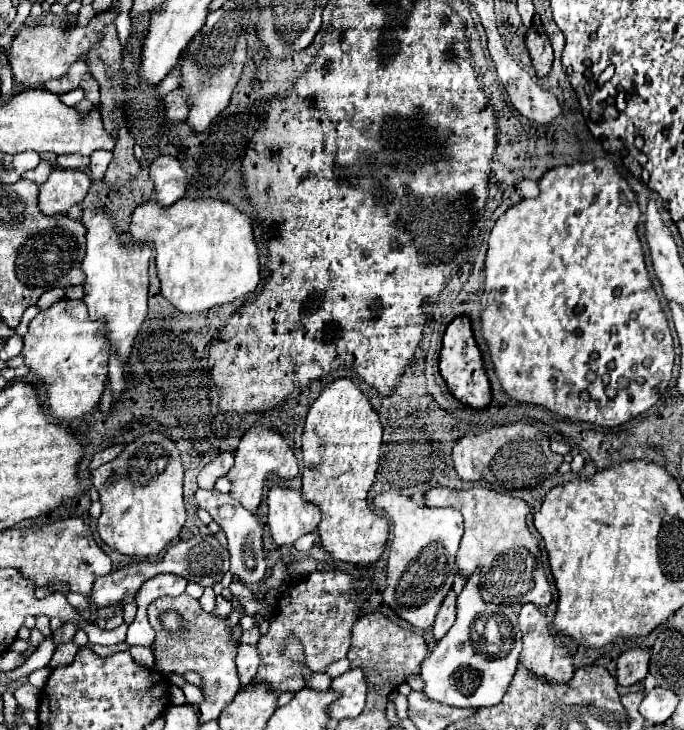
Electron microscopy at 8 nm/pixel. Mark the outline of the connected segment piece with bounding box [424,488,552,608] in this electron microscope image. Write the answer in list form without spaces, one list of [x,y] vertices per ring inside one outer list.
[[[432,488],[424,494],[424,504],[430,508],[450,506],[462,512],[466,532],[460,542],[456,566],[462,578],[470,578],[480,568],[480,596],[484,602],[500,606],[534,604],[538,608],[544,608],[552,602],[550,584],[540,560],[538,540],[530,534],[526,524],[530,508],[524,500],[488,488]]]

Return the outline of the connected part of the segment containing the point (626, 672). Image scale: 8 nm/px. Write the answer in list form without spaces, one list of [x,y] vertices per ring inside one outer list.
[[[632,648],[624,652],[618,658],[618,668],[616,668],[616,680],[622,686],[636,684],[646,678],[648,674],[648,664],[650,664],[650,652],[642,648]]]

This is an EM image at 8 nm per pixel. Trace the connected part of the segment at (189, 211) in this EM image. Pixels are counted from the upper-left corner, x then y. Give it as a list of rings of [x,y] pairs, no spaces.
[[[182,198],[164,208],[150,200],[134,210],[130,234],[134,240],[154,244],[162,296],[184,314],[230,304],[254,292],[260,282],[252,220],[228,202]]]

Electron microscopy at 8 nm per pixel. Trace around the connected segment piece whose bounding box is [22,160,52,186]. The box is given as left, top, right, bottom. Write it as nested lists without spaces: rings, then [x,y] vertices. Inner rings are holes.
[[[42,160],[34,170],[28,170],[28,172],[24,172],[22,174],[22,178],[26,178],[26,180],[30,180],[30,182],[34,182],[34,184],[44,184],[46,180],[48,180],[48,174],[50,174],[50,170],[52,170],[52,166],[46,162],[46,160]]]

